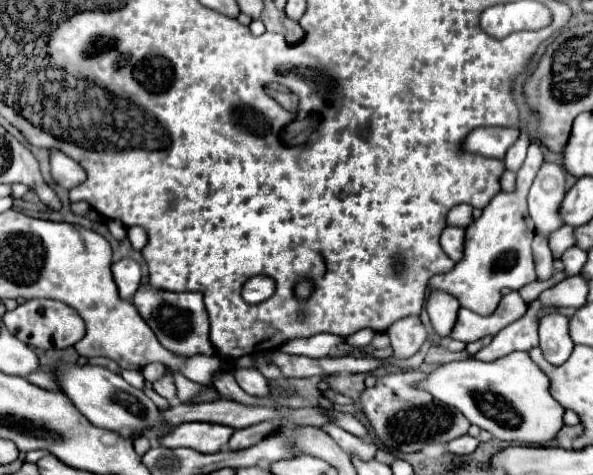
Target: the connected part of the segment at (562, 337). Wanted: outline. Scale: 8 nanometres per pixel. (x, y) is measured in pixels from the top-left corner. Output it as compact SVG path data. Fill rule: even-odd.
M551 312L541 318L541 326L539 326L541 350L545 360L549 360L551 364L563 364L573 352L575 344L569 336L567 324L569 324L569 316L563 316L559 312Z

